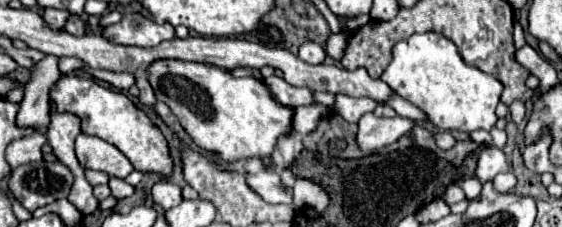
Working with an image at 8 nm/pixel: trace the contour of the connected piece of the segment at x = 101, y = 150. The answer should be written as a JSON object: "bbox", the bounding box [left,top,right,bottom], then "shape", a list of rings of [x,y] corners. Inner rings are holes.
{"bbox":[76,133,134,179],"shape":[[[80,133],[76,137],[76,157],[84,169],[104,171],[110,177],[126,179],[134,171],[128,157],[112,143],[86,133]]]}

